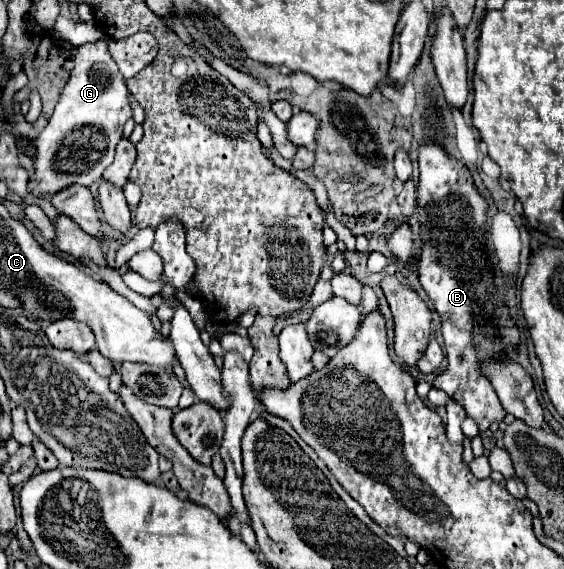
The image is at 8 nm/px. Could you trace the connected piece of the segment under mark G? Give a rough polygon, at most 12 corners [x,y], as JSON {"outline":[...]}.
{"outline":[[108,40],[82,44],[34,140],[28,192],[92,186],[114,160],[130,92]]}

